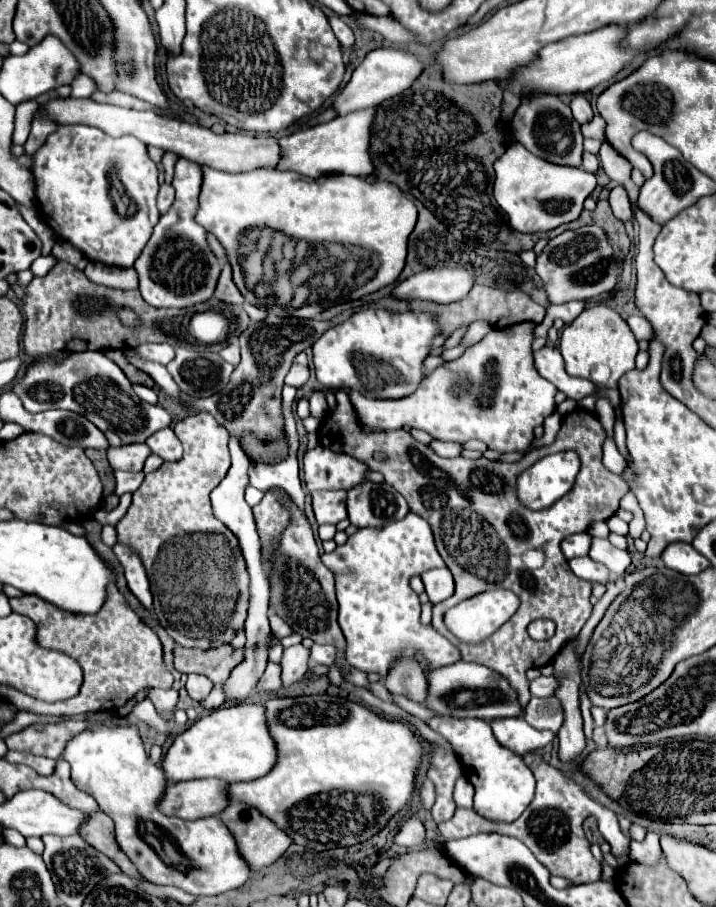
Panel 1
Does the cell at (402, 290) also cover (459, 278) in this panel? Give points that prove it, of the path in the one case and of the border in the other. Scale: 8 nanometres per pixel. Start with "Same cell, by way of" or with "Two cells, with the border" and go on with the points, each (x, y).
Same cell, by way of (430, 277)

